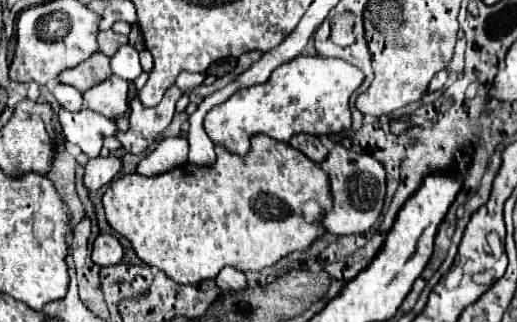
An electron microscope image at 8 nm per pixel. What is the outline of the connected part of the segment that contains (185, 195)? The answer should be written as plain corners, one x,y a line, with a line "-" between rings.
257,134
251,138
251,150
247,156
237,156
237,154
231,154
227,152
223,146
214,146
215,152
217,152
217,162
211,164
211,166
195,166
195,164
181,164
165,174
159,174
159,176
139,176
139,174
125,174
125,176
119,176
111,182
111,186
107,188
105,196
103,196
103,208
105,208
105,214
107,214
107,220
111,224
111,228
125,236
131,244
133,244
133,250
137,252
137,256
147,262
149,266
155,266
155,268
161,268
171,280
179,282
179,284
199,284
201,280
211,280
217,276
217,272
225,266
233,266
235,270
241,270
241,272
247,272
247,270
263,270
263,268
269,268
273,264
277,264
281,258
289,256
291,252
305,252
311,248
311,244
321,238
325,234
325,228
321,224
311,224
303,218
301,214
301,206
309,200
317,200
325,212
329,212
329,208
333,208
333,196
329,192
329,176
321,170
321,166
313,160
309,160
303,152
291,148
289,144
285,142
277,142
265,134

